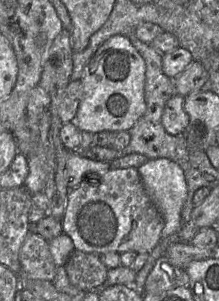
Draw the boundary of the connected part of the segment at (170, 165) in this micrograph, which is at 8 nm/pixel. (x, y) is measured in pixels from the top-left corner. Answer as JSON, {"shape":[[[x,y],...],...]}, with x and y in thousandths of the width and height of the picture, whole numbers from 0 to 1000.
{"shape":[[[763,525],[680,528],[630,558],[653,618],[749,728],[740,791],[808,787],[826,698],[854,654],[831,558]]]}

